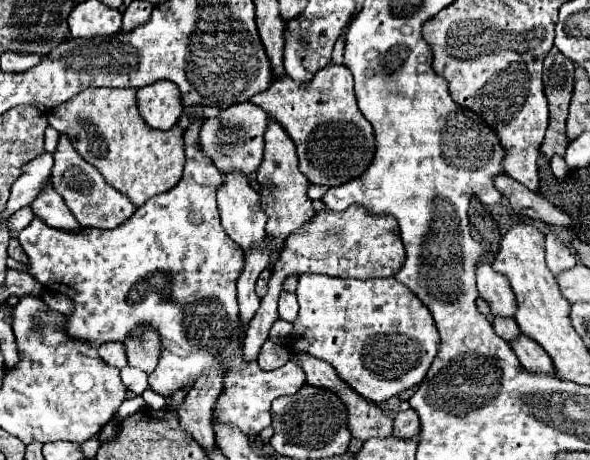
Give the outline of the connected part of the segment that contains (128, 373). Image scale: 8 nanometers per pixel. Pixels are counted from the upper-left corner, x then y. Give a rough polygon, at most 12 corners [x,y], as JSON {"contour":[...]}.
{"contour":[[126,365],[122,381],[136,395],[148,387],[148,375]]}

